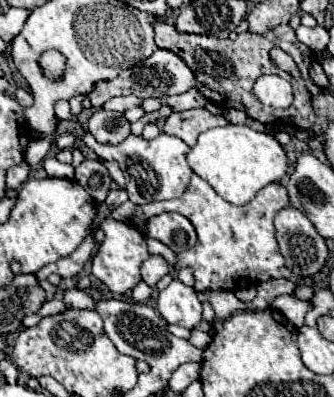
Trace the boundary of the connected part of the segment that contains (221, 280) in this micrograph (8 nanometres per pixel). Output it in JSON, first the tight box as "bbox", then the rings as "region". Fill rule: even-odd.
{"bbox":[136,175,300,291],"region":[[[192,175],[190,185],[180,199],[156,201],[156,203],[136,207],[136,217],[146,219],[146,217],[152,217],[154,213],[164,213],[164,211],[174,211],[174,213],[186,215],[198,233],[198,241],[190,251],[186,251],[184,255],[178,255],[176,269],[192,267],[198,291],[202,291],[202,289],[236,291],[236,289],[256,285],[260,281],[268,281],[268,279],[276,279],[276,277],[286,277],[294,283],[300,283],[300,277],[284,267],[284,259],[282,259],[282,255],[278,251],[278,243],[276,243],[274,217],[278,211],[282,211],[286,207],[290,207],[288,191],[280,183],[266,185],[256,195],[256,199],[238,207],[238,205],[224,201],[198,175]]]}

